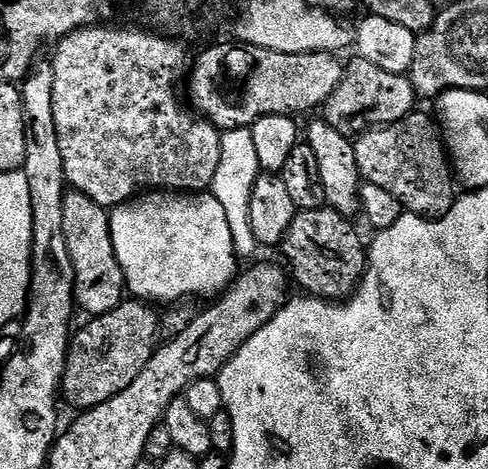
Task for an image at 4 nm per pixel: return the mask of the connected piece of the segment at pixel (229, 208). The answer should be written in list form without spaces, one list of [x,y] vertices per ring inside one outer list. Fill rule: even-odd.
[[[239,127],[221,134],[222,157],[218,161],[218,173],[214,173],[214,181],[210,188],[211,195],[221,203],[226,212],[226,221],[230,221],[230,237],[234,241],[234,249],[241,260],[251,260],[252,254],[258,251],[254,237],[254,228],[250,226],[250,193],[257,177],[260,176],[260,162],[254,146],[254,137],[247,127]]]

